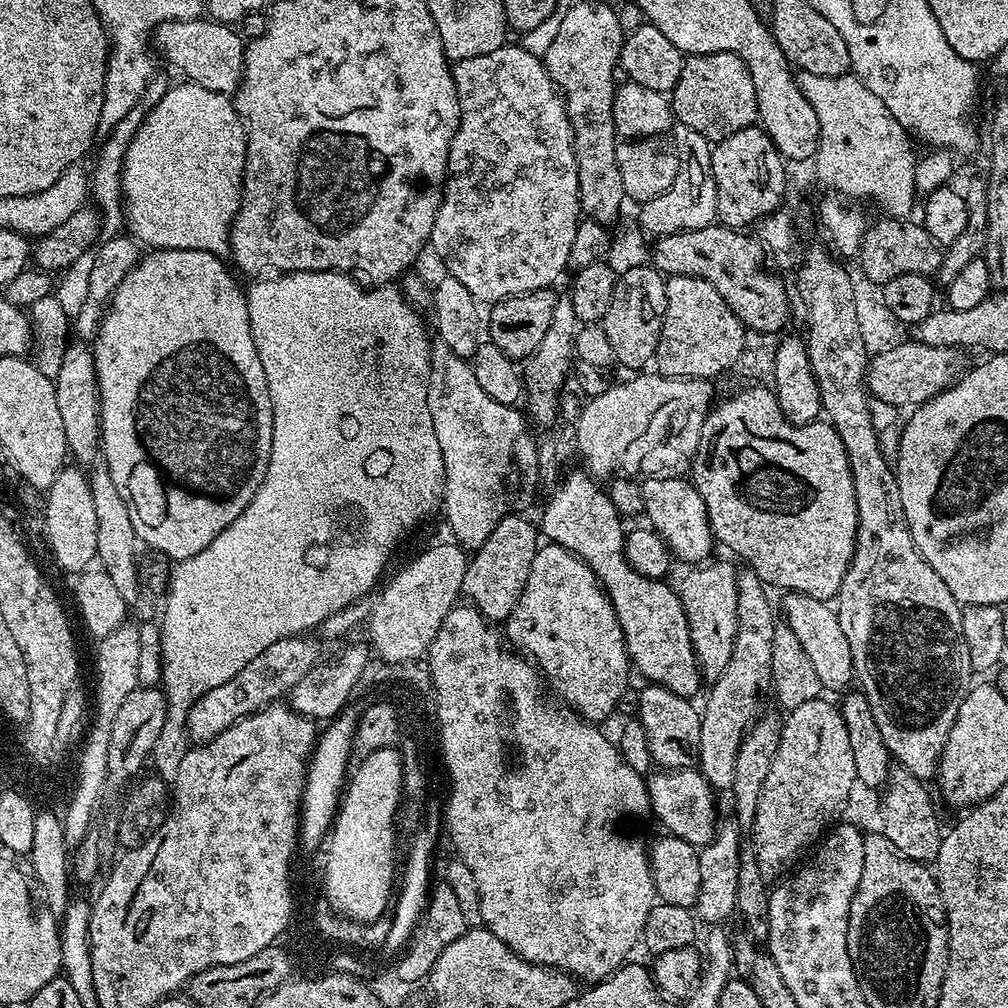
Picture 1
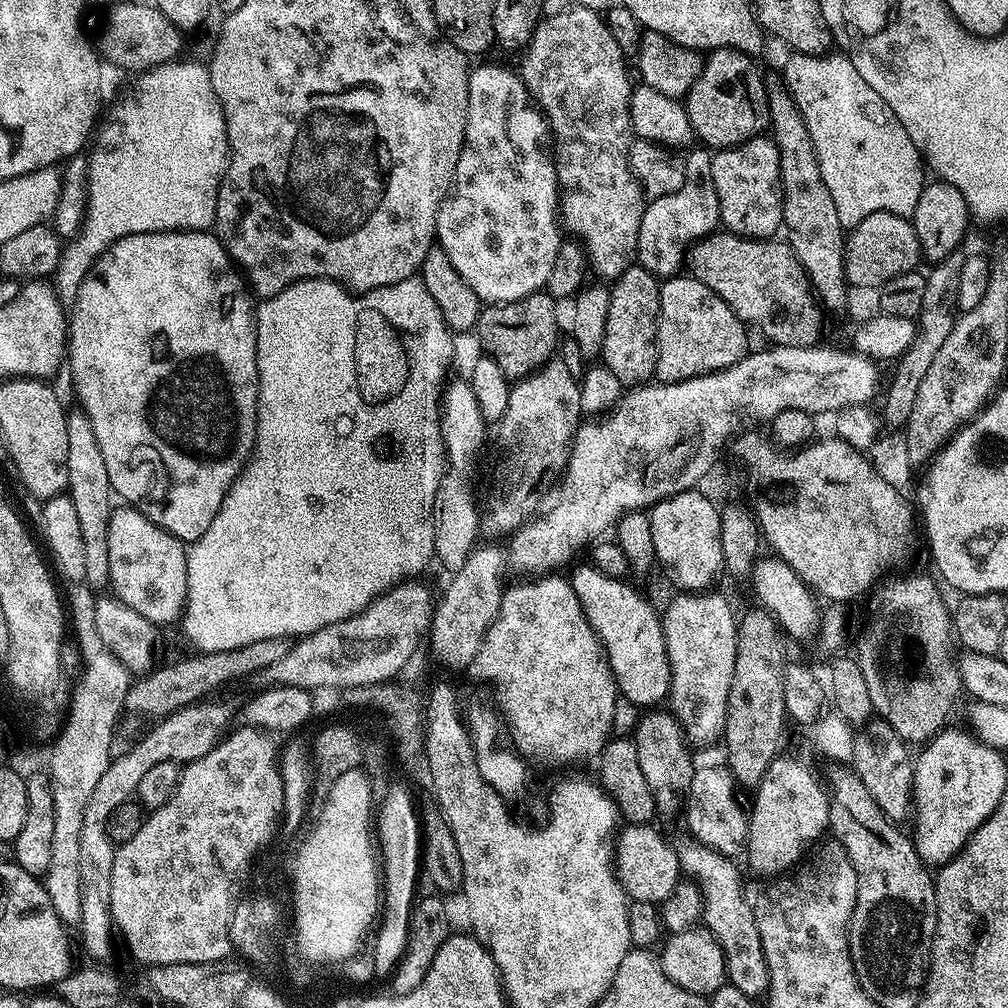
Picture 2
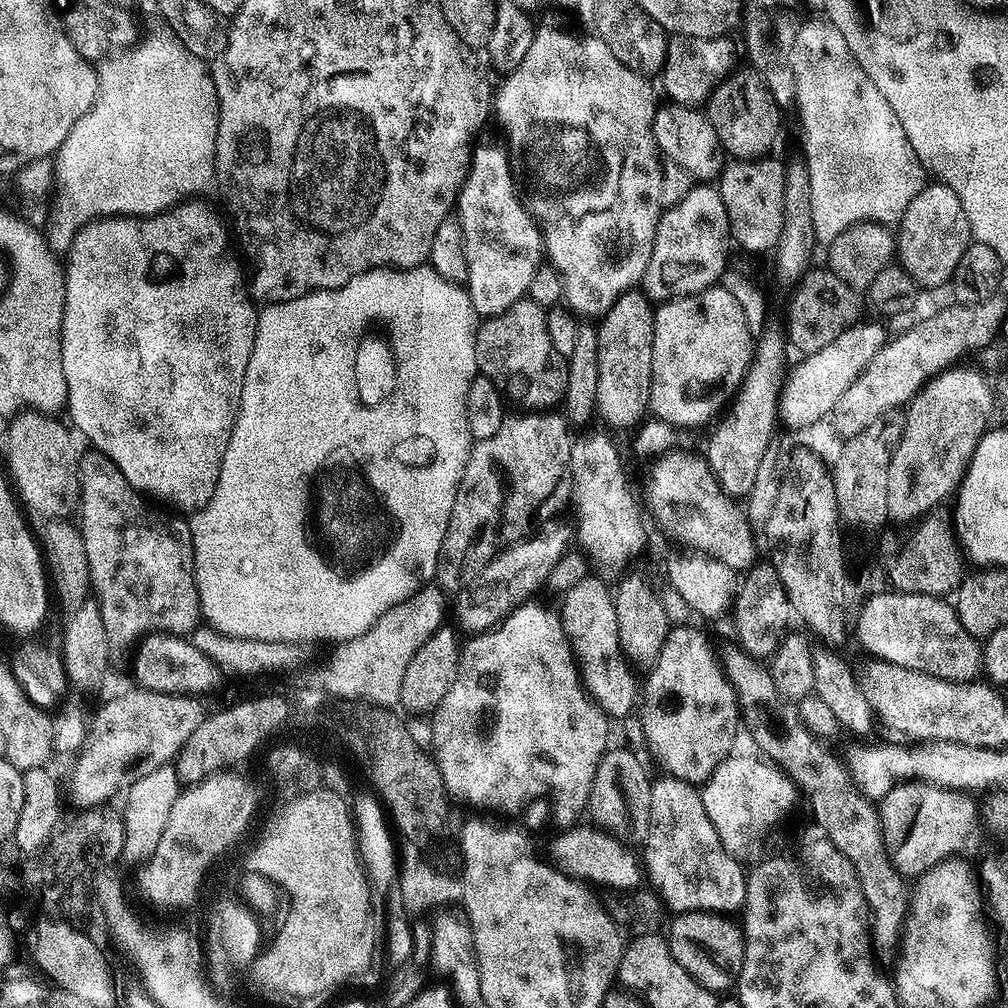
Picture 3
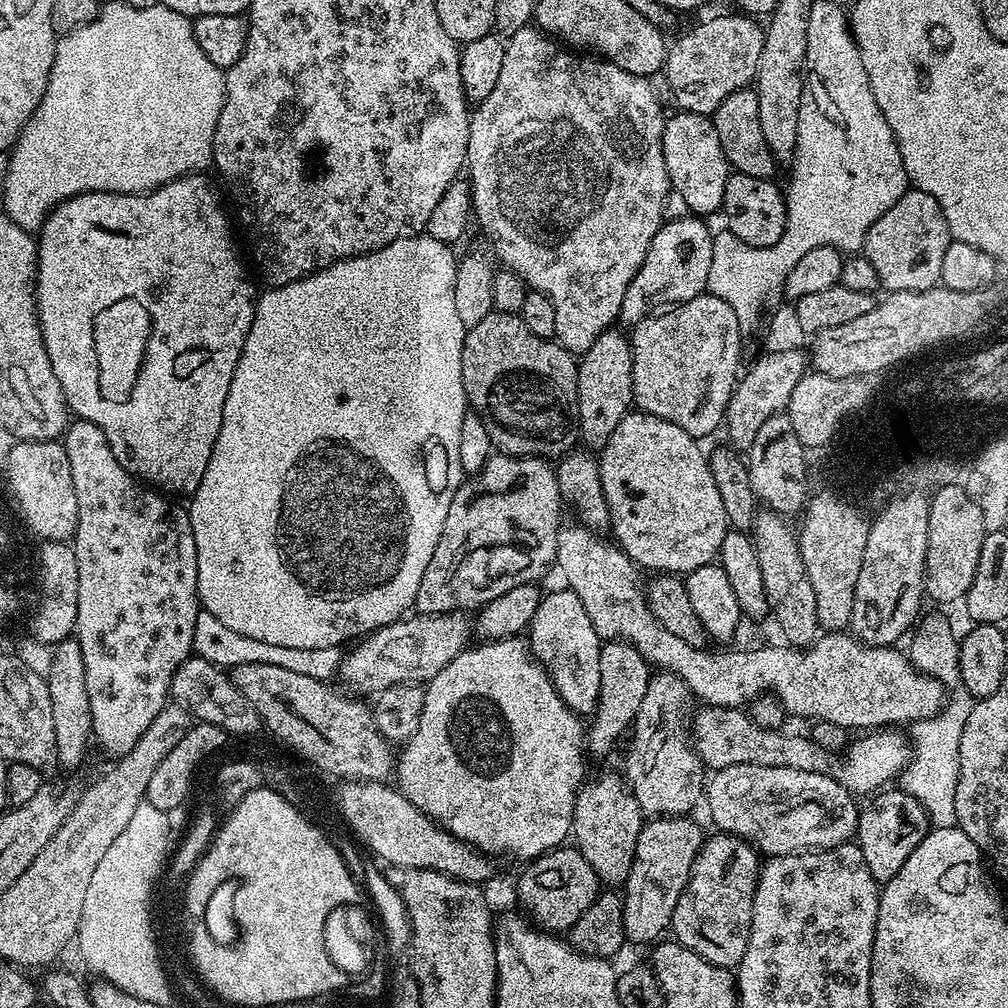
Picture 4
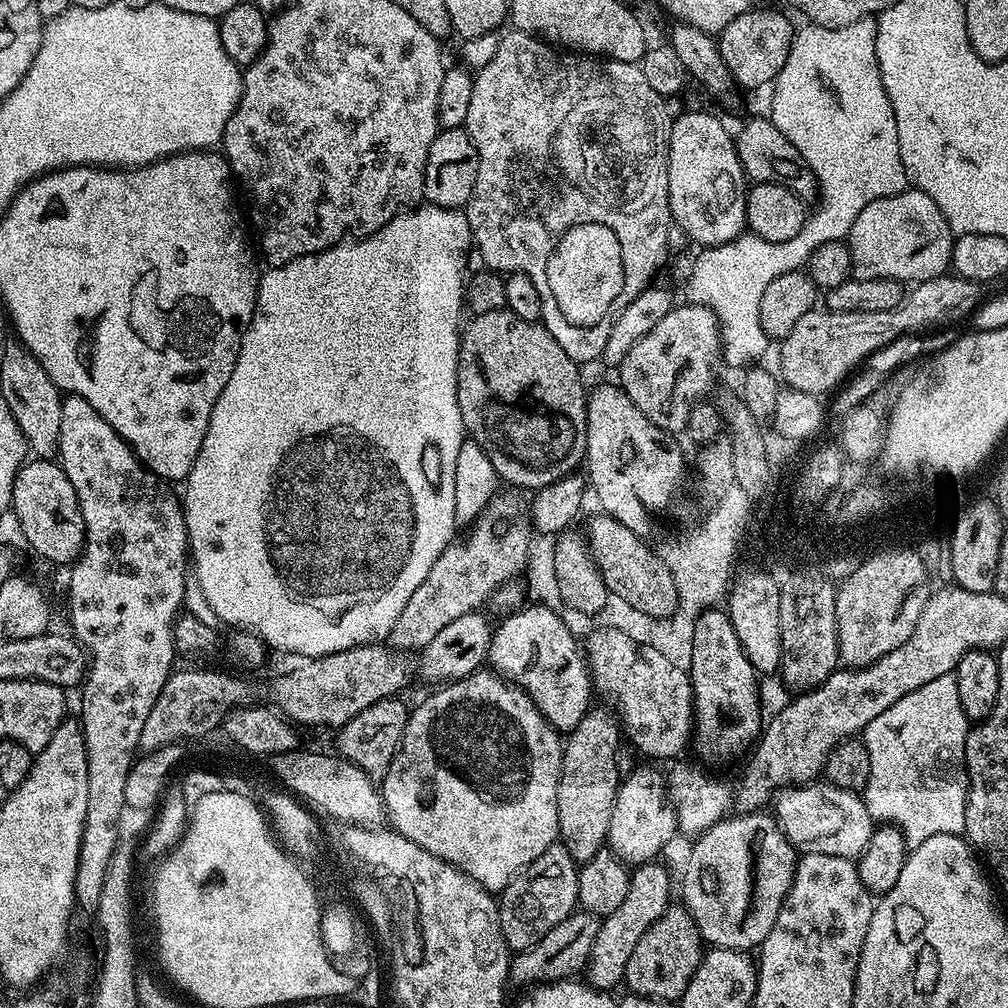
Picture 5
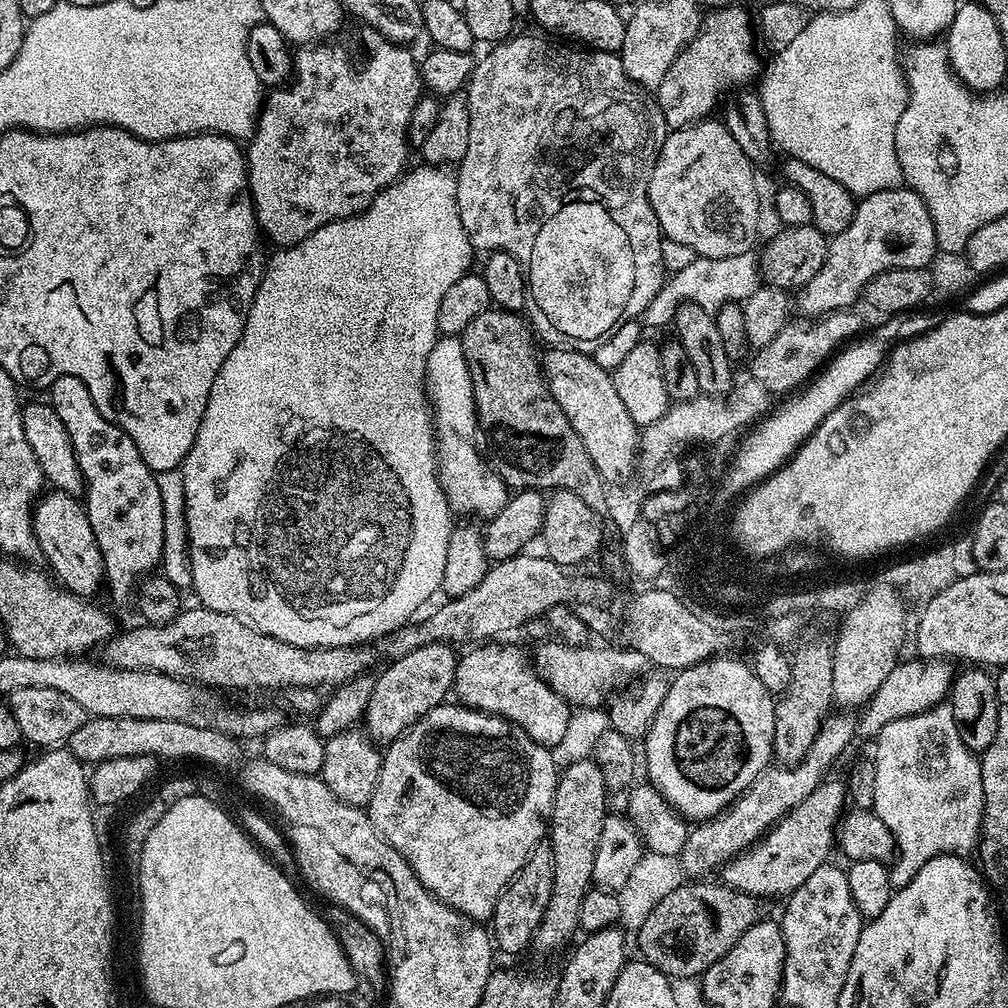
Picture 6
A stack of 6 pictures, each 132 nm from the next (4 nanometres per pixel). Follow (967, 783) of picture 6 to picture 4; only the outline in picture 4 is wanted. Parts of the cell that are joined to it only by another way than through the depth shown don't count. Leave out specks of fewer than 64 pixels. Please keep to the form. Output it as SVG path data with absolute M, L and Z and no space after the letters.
M924 628L920 637L906 648L906 655L915 668L934 676L950 693L939 714L911 725L910 759L898 777L899 787L910 794L928 811L928 819L935 827L951 828L956 823L954 790L958 786L958 742L966 718L970 718L974 698L960 680L960 640L952 628Z

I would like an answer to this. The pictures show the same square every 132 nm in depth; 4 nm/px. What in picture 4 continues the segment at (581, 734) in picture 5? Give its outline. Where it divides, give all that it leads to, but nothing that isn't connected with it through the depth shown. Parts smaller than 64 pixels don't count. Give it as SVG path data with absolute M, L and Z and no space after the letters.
M618 639L601 643L598 670L600 689L596 711L586 728L586 748L591 755L593 752L596 756L604 756L611 750L612 743L623 732L625 735L629 731L632 721L636 719L638 706L642 706L642 698L650 679L650 665L632 644Z

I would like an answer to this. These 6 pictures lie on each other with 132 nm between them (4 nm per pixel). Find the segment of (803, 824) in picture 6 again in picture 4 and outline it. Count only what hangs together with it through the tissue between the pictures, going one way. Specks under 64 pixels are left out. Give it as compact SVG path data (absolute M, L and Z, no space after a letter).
M724 831L715 835L705 839L696 856L688 885L678 898L678 906L674 906L670 932L676 935L675 943L694 950L694 954L714 966L732 970L742 962L742 954L746 954L762 860L756 848L742 837Z

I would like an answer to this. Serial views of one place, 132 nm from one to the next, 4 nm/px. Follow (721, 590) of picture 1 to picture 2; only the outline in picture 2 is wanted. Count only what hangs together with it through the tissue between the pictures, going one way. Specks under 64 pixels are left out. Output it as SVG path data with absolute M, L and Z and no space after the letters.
M701 590L695 594L676 594L680 596L674 597L669 602L668 609L662 612L664 649L670 666L670 684L666 704L683 728L685 737L693 745L712 744L715 740L717 743L723 737L730 682L734 678L738 616L737 613L732 613L726 597L719 596L718 593L712 591Z

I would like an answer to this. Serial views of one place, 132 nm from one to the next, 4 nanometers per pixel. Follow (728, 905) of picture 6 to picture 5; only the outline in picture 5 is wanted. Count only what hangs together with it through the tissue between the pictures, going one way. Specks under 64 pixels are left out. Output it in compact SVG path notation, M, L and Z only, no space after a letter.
M680 904L669 905L638 938L634 951L627 958L624 971L623 985L631 995L651 997L665 1002L679 1001L685 992L694 970L700 965L704 953L704 944L700 938L700 932L693 926L693 920L688 914L687 908Z

